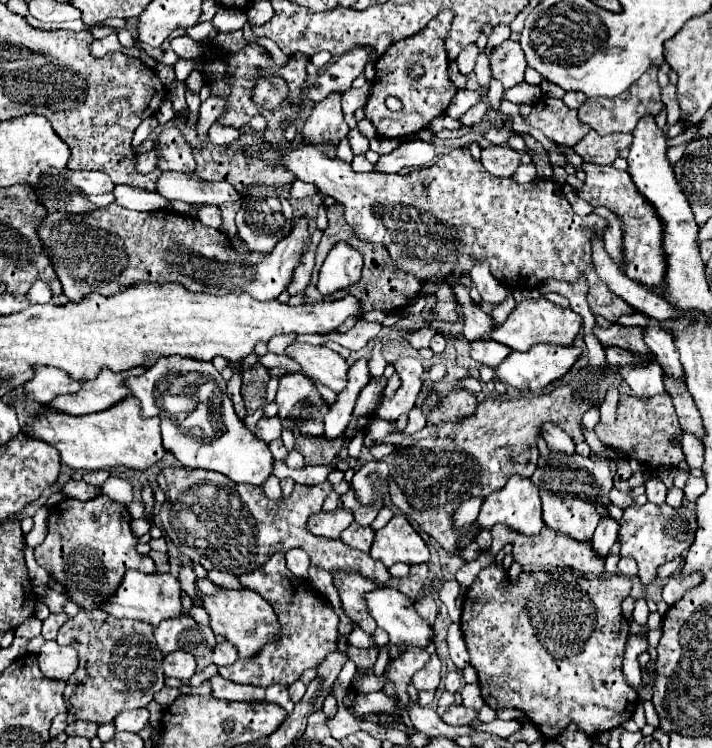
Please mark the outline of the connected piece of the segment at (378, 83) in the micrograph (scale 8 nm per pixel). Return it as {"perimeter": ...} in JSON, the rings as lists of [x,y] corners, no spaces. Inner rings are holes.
{"perimeter":[[[442,10],[438,16],[434,16],[428,26],[406,38],[390,44],[390,48],[376,60],[376,78],[372,82],[372,94],[366,104],[366,118],[376,126],[378,136],[382,138],[402,138],[402,136],[414,136],[420,130],[424,130],[430,120],[442,116],[450,104],[450,100],[456,94],[454,84],[448,78],[448,58],[444,52],[444,38],[452,24],[452,12]],[[420,64],[424,68],[424,76],[420,80],[412,80],[408,76],[408,68]],[[388,96],[396,96],[404,102],[404,108],[400,112],[390,112],[384,106],[384,100]]]}

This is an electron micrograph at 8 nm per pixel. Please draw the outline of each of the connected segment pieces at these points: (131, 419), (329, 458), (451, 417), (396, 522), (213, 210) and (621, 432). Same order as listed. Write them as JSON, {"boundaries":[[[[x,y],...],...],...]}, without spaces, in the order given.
{"boundaries":[[[[18,392],[16,402],[12,402],[20,420],[20,432],[28,438],[42,440],[60,452],[64,466],[72,470],[106,470],[112,466],[126,466],[134,470],[146,470],[156,464],[164,454],[160,440],[160,418],[144,418],[138,400],[128,398],[110,410],[86,416],[66,416],[64,412],[38,412],[42,404],[22,396]]],[[[340,434],[338,438],[334,440],[328,440],[324,436],[324,442],[322,444],[316,444],[312,442],[310,438],[302,438],[302,436],[296,436],[296,442],[294,442],[294,448],[296,452],[300,452],[306,460],[306,466],[316,466],[316,464],[332,464],[336,470],[342,470],[346,472],[348,468],[358,468],[360,466],[360,458],[346,458],[346,460],[338,460],[338,454],[340,454],[340,448],[344,446],[344,440],[346,440],[346,434]]],[[[458,388],[446,394],[436,408],[432,408],[426,416],[426,424],[442,424],[442,422],[460,422],[462,418],[474,414],[478,400],[472,392]]],[[[396,514],[384,528],[376,532],[370,556],[380,560],[386,568],[396,562],[412,566],[430,560],[428,546],[402,514]]],[[[202,206],[198,210],[198,216],[196,216],[204,226],[210,226],[214,230],[220,230],[220,224],[222,224],[222,218],[220,218],[220,208],[216,206]]],[[[622,394],[618,400],[618,412],[614,424],[598,422],[594,426],[596,436],[608,448],[618,448],[628,458],[636,458],[642,466],[658,468],[658,466],[678,466],[682,460],[682,448],[672,444],[672,438],[682,438],[682,428],[678,424],[678,416],[668,394],[658,394],[654,398],[636,398]]]]}

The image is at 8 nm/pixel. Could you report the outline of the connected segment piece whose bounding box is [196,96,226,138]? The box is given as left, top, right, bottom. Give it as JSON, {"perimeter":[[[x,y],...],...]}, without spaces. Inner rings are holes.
{"perimeter":[[[210,96],[208,100],[202,102],[200,106],[200,118],[198,118],[198,136],[202,138],[208,138],[208,128],[224,114],[226,110],[226,100],[220,98],[220,96]]]}

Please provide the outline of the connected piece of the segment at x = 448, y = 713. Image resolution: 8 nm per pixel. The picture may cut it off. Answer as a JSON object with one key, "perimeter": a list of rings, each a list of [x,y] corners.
{"perimeter":[[[450,704],[450,706],[442,712],[440,718],[442,718],[446,724],[462,726],[462,724],[470,724],[476,716],[478,716],[478,710],[474,710],[474,708],[466,708],[466,706]]]}

